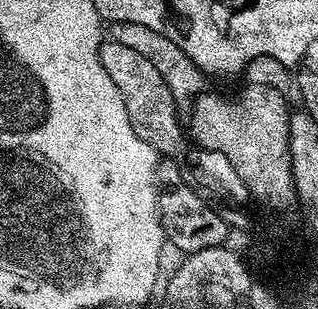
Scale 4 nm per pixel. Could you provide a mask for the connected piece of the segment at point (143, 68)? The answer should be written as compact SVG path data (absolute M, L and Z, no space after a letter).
M109 39L102 43L102 64L124 99L124 107L136 135L140 135L140 139L144 139L144 143L151 145L163 158L181 162L192 145L184 132L183 122L182 125L178 122L180 106L174 101L172 91L168 91L168 83L164 83L156 67L152 67L144 55L132 51L132 47L124 47L124 43Z

